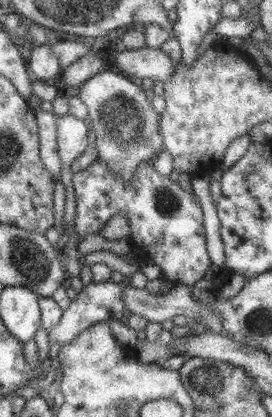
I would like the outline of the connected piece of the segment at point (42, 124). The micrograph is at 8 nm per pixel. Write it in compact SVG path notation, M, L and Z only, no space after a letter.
M41 106L33 111L39 125L40 155L45 168L51 172L55 180L60 179L62 160L58 149L58 119Z

